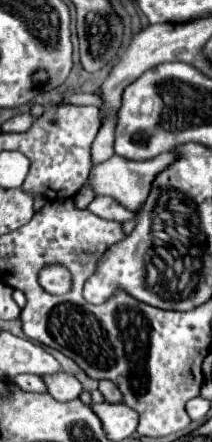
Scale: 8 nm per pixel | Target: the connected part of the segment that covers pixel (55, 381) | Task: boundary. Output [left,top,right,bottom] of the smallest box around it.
[44,373,82,401]

